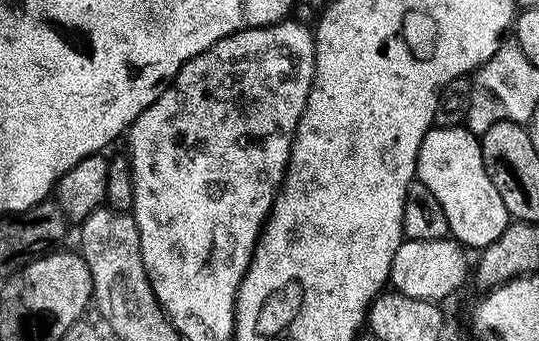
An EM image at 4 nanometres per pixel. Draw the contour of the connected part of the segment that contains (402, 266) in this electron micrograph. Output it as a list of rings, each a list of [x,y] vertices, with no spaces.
[[[450,236],[437,240],[406,239],[393,256],[390,285],[405,296],[438,303],[439,298],[449,297],[466,278],[469,278],[467,254],[468,251]]]

